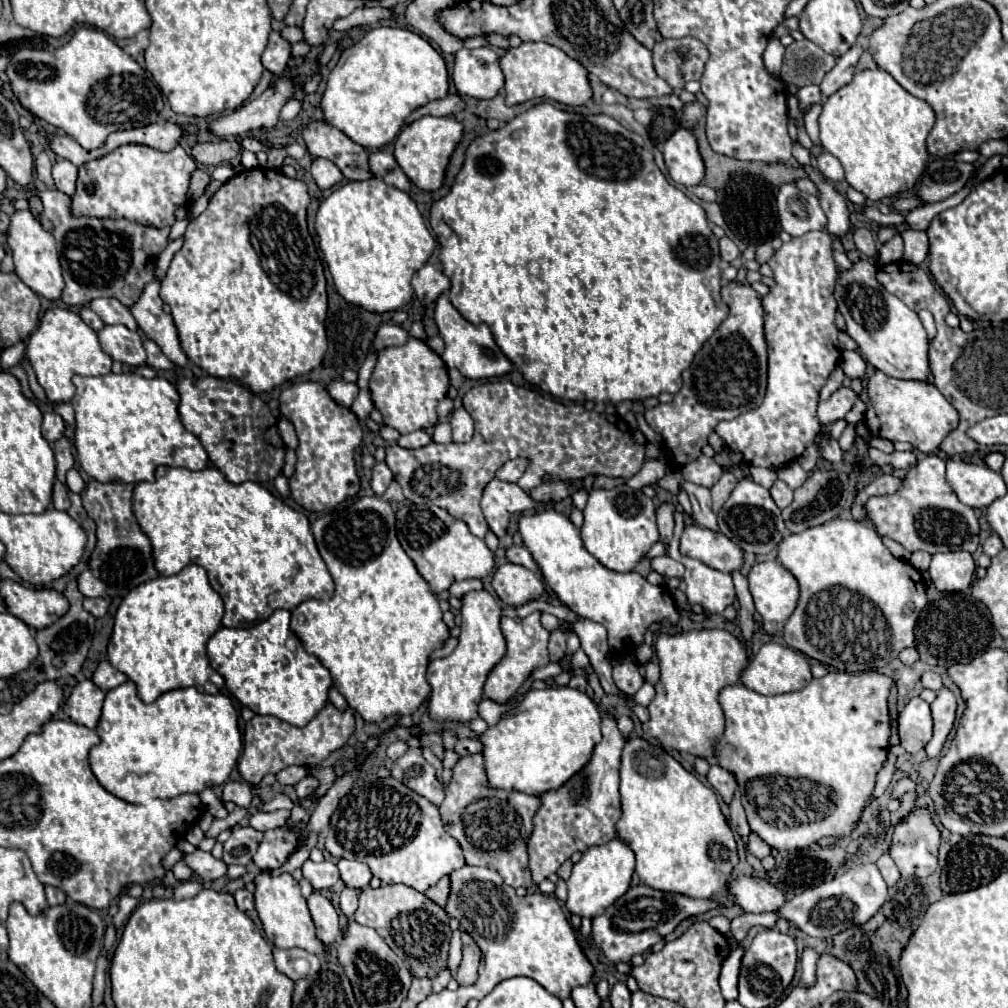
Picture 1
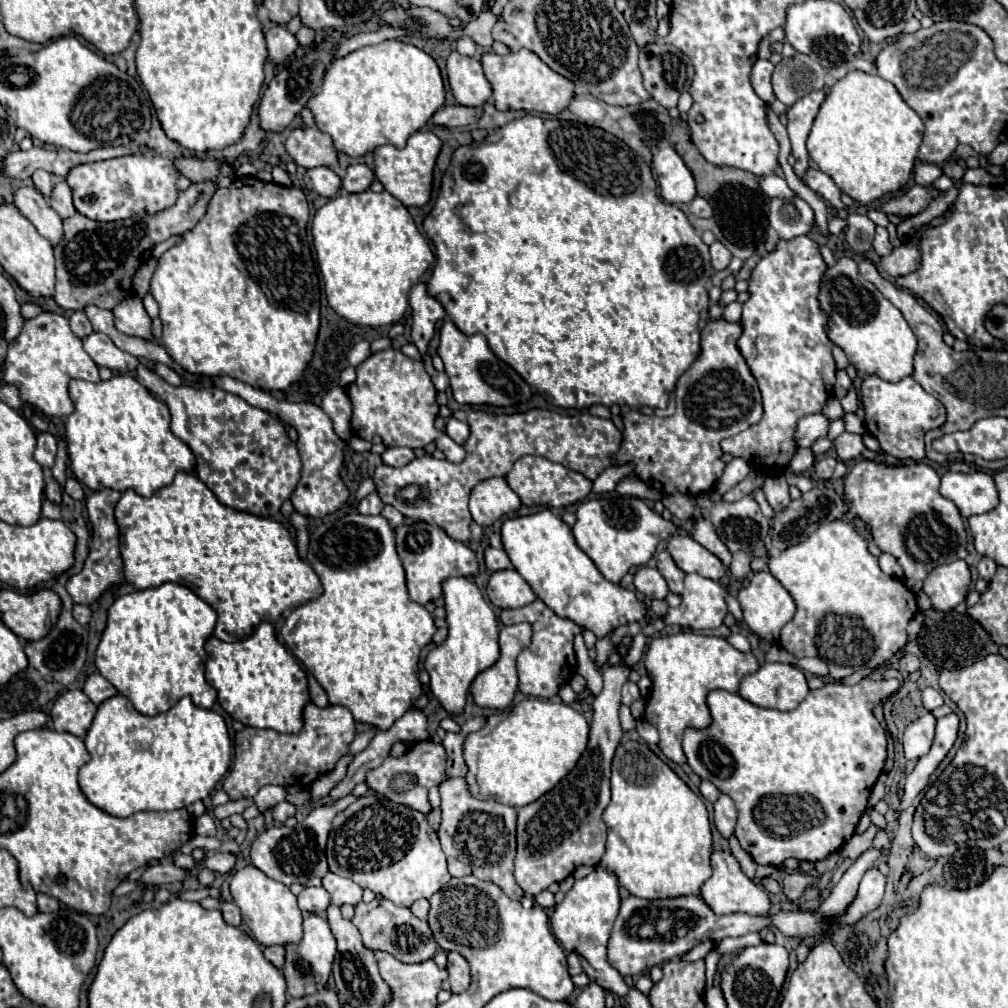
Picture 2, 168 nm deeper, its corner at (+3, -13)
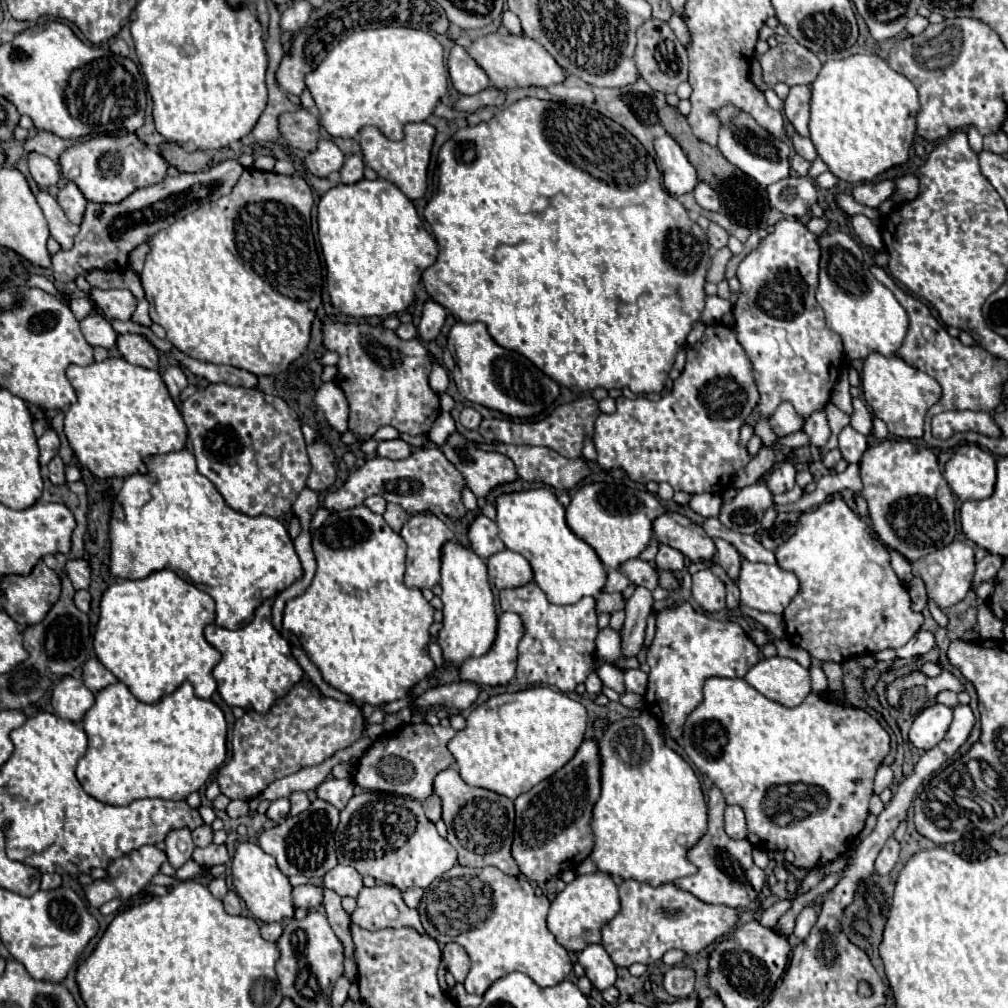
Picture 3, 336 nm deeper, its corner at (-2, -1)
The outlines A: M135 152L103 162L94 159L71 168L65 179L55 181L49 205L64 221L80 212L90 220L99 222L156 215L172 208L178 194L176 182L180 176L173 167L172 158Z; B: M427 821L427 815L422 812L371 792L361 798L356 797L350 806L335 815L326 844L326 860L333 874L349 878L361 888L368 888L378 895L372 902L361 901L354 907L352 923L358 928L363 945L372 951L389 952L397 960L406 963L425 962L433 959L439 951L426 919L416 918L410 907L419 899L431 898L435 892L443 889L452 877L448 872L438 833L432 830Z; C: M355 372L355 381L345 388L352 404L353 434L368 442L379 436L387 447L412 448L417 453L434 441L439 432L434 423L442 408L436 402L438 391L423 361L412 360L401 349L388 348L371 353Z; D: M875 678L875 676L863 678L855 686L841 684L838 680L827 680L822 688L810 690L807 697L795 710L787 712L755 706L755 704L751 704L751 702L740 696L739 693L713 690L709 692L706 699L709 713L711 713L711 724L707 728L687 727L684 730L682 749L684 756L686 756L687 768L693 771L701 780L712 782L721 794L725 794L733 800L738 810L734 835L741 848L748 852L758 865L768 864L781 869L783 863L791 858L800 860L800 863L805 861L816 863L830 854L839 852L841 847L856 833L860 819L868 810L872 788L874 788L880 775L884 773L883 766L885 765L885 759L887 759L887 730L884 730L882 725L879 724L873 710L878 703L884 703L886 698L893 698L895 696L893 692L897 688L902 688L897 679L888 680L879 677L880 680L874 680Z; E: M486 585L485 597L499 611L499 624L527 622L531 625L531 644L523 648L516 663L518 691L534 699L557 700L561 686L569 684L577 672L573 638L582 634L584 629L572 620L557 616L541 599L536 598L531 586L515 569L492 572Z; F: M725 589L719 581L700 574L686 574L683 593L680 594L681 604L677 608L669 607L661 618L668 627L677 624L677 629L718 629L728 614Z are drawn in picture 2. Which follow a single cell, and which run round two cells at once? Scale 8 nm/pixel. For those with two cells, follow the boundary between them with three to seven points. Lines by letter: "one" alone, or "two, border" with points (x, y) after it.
A: two, border (65, 179), (71, 191), (72, 204), (77, 211)
B: two, border (378, 895), (390, 899), (396, 905), (409, 908)
C: one
D: one
E: two, border (536, 598), (520, 607), (506, 607), (498, 610)
F: one

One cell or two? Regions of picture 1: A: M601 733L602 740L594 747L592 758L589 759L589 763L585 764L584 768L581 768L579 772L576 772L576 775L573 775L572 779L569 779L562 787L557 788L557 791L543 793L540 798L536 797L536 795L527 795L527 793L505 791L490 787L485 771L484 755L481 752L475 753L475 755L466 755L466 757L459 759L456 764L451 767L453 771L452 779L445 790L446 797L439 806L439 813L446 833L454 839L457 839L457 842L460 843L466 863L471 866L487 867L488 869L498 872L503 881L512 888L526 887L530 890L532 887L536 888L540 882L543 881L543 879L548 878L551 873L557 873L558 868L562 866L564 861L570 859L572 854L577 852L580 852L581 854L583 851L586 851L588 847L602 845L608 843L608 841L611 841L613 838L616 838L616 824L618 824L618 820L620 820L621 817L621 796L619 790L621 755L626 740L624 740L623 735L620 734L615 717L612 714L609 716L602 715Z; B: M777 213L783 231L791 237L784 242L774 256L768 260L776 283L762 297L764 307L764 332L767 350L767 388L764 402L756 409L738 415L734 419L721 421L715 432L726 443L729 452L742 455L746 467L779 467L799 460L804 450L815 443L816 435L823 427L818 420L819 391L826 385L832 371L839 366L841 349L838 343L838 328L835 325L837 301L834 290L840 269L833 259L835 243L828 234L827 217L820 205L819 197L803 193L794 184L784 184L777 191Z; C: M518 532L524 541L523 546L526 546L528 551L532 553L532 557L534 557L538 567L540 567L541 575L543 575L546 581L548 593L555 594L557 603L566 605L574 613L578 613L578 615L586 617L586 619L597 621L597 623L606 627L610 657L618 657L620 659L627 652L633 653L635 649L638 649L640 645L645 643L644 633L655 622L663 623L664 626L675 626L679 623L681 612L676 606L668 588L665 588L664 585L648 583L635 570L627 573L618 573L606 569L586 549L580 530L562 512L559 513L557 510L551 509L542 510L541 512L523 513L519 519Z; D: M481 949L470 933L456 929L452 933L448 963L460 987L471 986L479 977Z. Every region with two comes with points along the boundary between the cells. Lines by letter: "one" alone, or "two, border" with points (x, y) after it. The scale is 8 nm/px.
A: two, border (540, 798), (540, 805), (532, 816), (532, 830), (526, 849), (528, 870), (534, 886)
B: two, border (826, 230), (811, 230), (791, 237)
C: one
D: two, border (463, 931), (460, 934), (462, 956), (460, 962), (454, 967)

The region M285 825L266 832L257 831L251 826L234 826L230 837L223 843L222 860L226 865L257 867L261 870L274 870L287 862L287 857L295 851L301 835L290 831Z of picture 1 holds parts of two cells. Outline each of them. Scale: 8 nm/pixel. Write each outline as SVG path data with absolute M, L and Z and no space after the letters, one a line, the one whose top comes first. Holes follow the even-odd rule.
M234 826L230 837L223 843L224 853L222 860L226 865L241 865L252 867L253 857L261 840L264 840L264 832L257 831L251 826Z
M285 825L264 832L264 840L253 857L253 865L261 870L274 870L287 862L287 857L295 851L301 835L298 838L296 831L290 831Z

